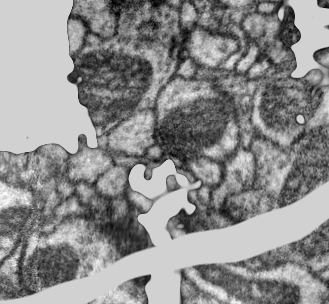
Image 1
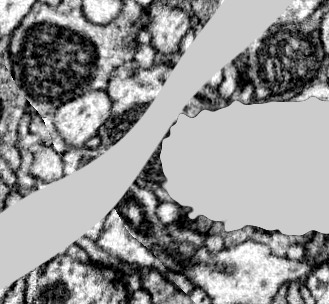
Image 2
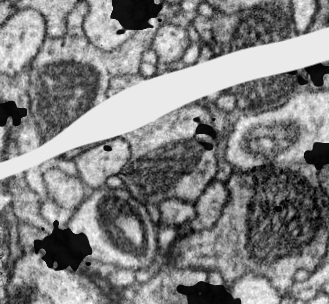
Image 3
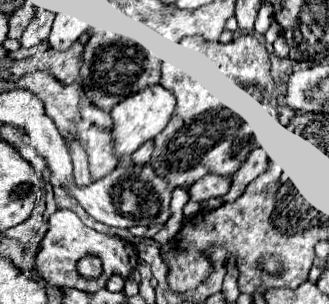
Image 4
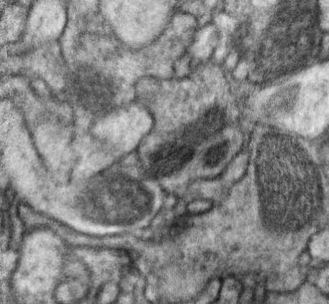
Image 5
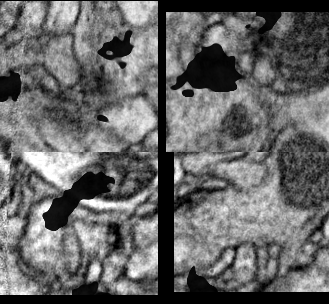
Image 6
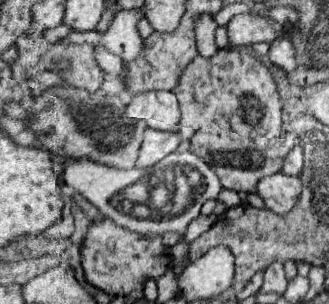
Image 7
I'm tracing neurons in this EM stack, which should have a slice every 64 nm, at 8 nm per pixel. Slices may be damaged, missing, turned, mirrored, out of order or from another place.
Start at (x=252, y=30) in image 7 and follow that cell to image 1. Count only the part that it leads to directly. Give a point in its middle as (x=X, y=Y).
(x=209, y=50)

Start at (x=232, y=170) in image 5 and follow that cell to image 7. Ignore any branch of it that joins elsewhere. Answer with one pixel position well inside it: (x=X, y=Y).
(x=294, y=166)

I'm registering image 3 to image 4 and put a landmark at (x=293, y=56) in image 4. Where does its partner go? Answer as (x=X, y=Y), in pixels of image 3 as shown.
(x=242, y=104)

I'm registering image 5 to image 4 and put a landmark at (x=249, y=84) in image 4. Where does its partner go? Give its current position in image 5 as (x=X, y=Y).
(x=209, y=113)

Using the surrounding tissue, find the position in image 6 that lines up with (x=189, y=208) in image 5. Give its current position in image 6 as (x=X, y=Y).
(x=203, y=186)

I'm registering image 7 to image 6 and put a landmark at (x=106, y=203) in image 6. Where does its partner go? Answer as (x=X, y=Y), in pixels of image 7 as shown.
(x=157, y=225)

